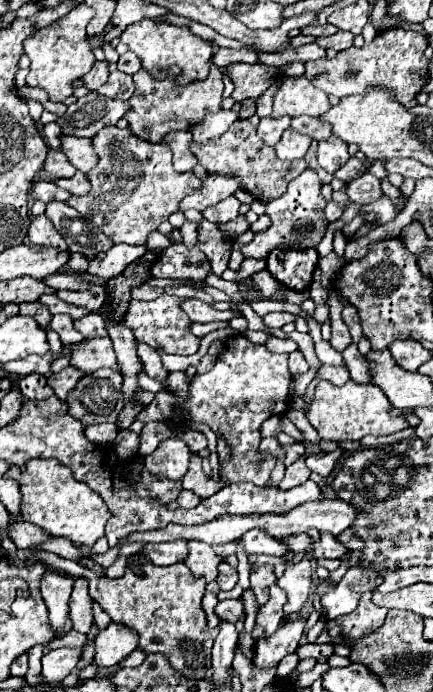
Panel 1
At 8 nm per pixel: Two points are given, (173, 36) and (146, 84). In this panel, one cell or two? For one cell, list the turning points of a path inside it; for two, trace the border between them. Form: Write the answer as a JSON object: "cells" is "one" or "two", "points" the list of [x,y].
{"cells":"two","points":[[142,67],[145,70],[148,70],[152,75],[161,76]]}

